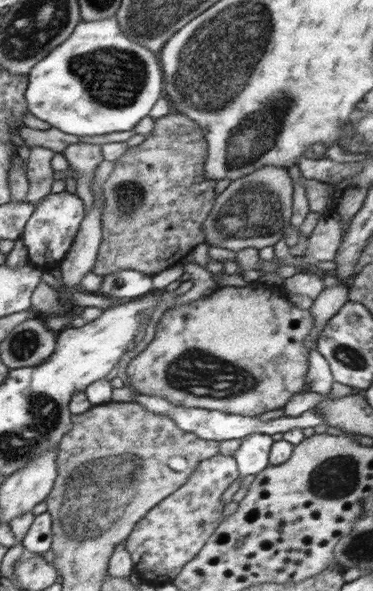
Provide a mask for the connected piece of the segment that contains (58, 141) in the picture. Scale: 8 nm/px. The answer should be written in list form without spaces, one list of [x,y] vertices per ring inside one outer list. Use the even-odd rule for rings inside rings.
[[[22,126],[18,134],[27,147],[43,146],[56,153],[62,153],[69,145],[81,142],[79,136],[67,134],[55,127],[47,130],[33,130],[33,128]]]

